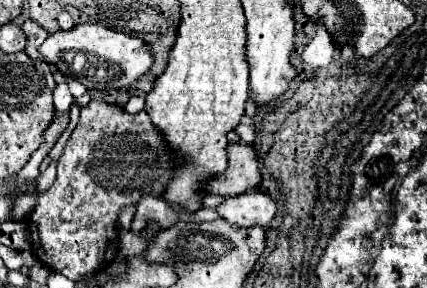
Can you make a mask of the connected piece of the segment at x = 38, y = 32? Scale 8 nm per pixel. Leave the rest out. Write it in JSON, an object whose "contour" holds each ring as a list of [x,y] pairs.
{"contour":[[[25,20],[21,24],[21,30],[23,34],[27,36],[27,46],[25,46],[25,52],[31,56],[31,58],[37,58],[37,60],[43,60],[43,56],[37,52],[37,46],[47,38],[47,32],[35,22],[35,20]]]}

